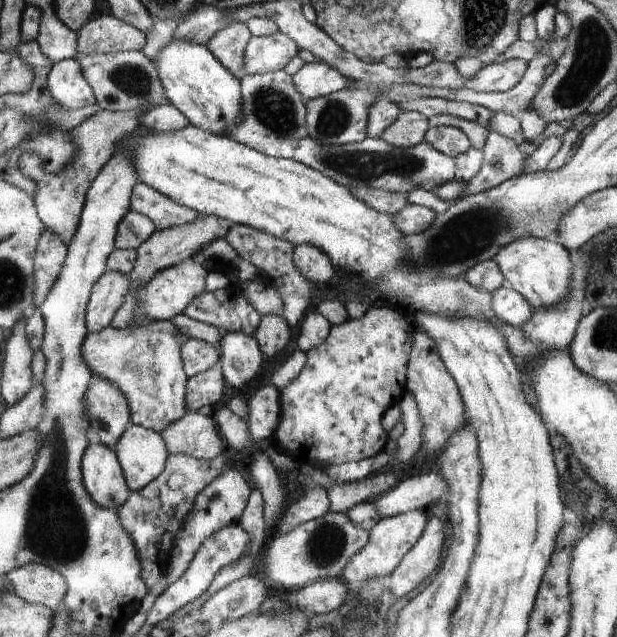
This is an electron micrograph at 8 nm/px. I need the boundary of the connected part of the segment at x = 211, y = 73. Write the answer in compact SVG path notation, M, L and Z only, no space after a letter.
M172 38L155 59L161 82L171 105L178 108L188 121L204 131L218 135L229 132L243 121L243 88L238 79L207 48L193 39Z

